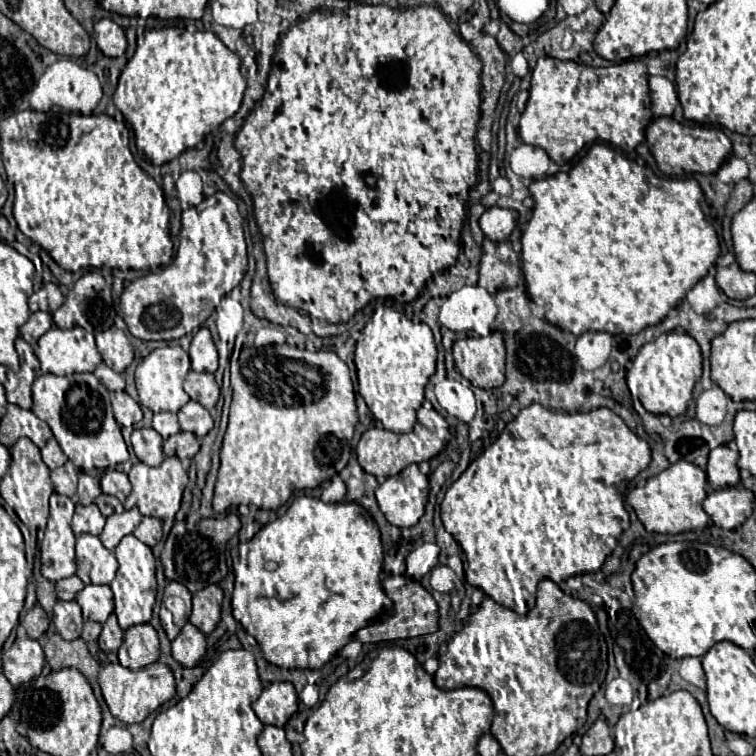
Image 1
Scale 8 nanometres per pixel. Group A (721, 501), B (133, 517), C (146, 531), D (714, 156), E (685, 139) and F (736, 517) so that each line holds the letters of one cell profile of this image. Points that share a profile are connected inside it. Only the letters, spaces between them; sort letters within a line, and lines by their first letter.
A F
B
C
D E

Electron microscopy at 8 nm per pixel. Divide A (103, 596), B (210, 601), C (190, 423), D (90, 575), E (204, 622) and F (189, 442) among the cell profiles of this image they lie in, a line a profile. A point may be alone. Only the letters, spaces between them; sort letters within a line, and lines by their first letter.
A
B E
C
D
F

